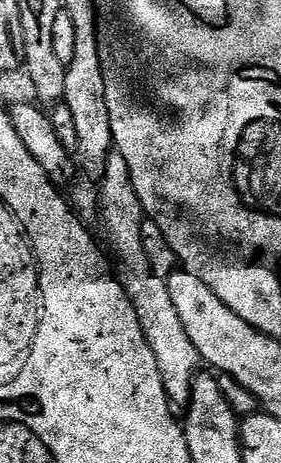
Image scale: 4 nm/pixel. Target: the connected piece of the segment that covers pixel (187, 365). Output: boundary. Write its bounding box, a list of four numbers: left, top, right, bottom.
[99,149,203,409]

